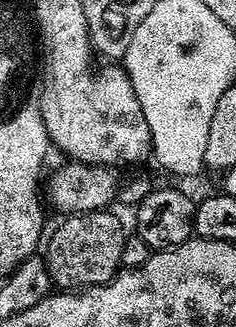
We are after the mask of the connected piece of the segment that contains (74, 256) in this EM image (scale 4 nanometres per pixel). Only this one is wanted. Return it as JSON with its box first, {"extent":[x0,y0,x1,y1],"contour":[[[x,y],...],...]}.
{"extent":[45,208,128,291],"contour":[[[105,208],[97,209],[90,213],[76,213],[62,219],[54,229],[54,234],[45,242],[46,266],[55,286],[62,291],[77,291],[91,285],[104,285],[113,281],[122,265],[122,252],[128,236],[127,230],[122,230],[122,221],[116,214],[110,213]]]}

